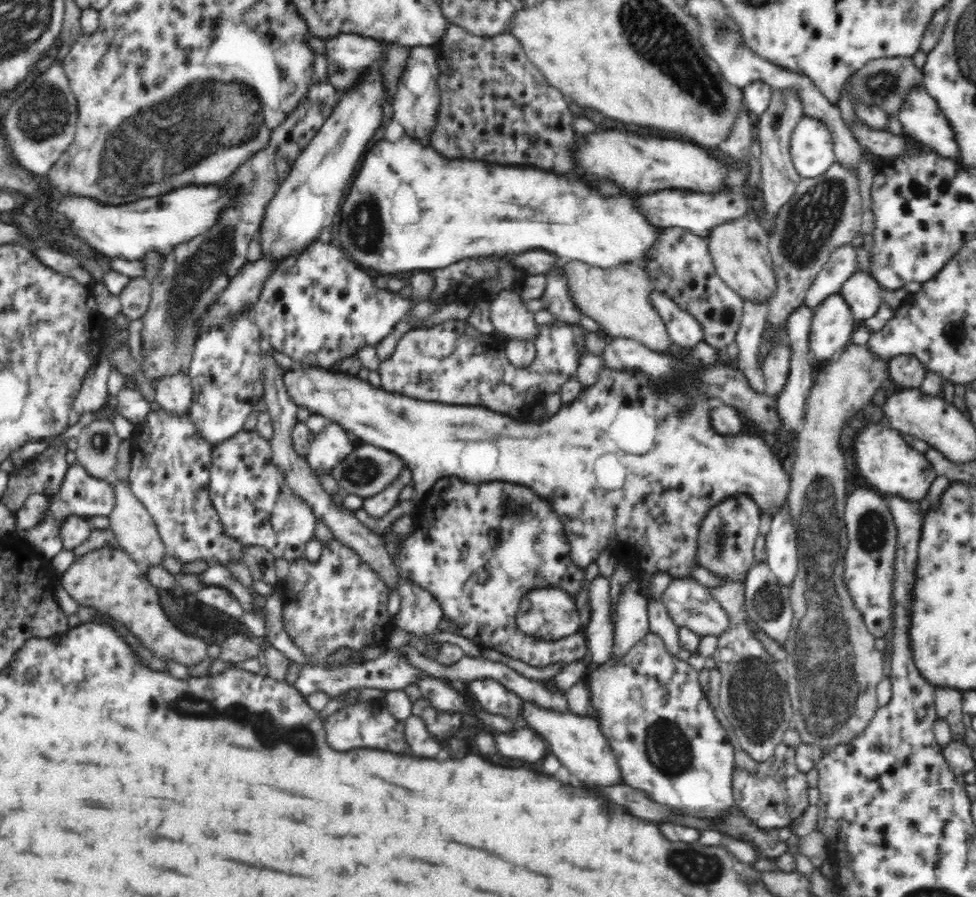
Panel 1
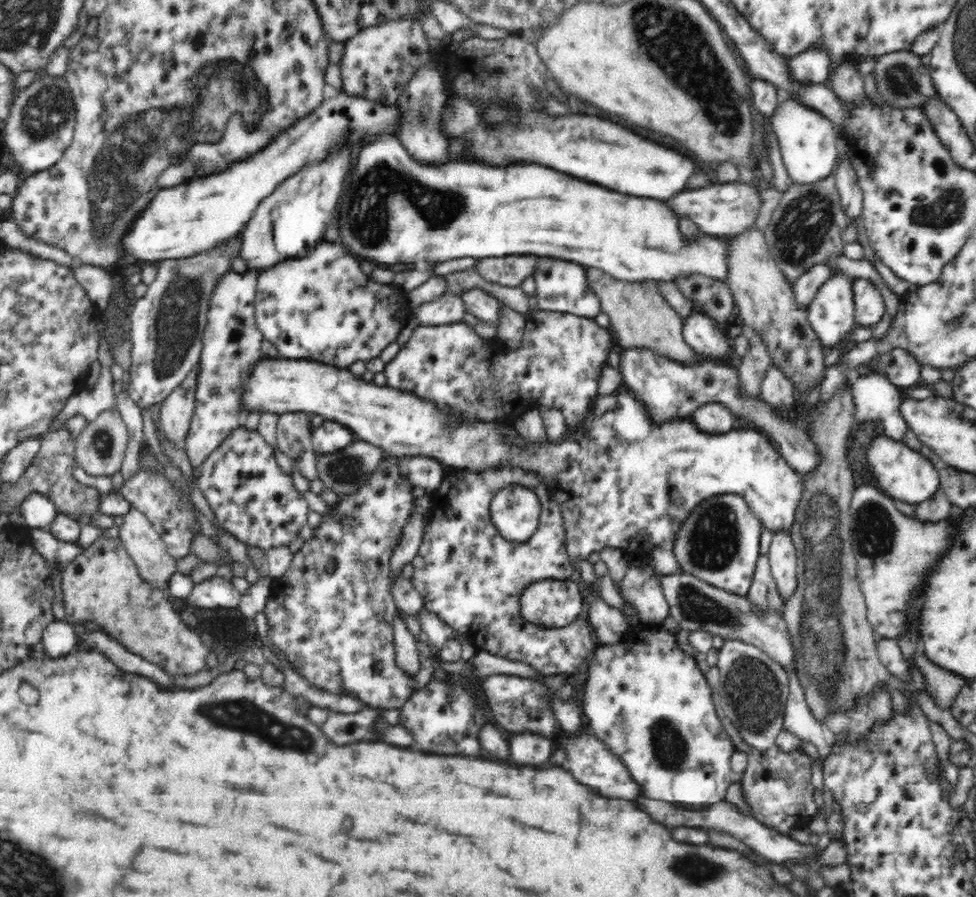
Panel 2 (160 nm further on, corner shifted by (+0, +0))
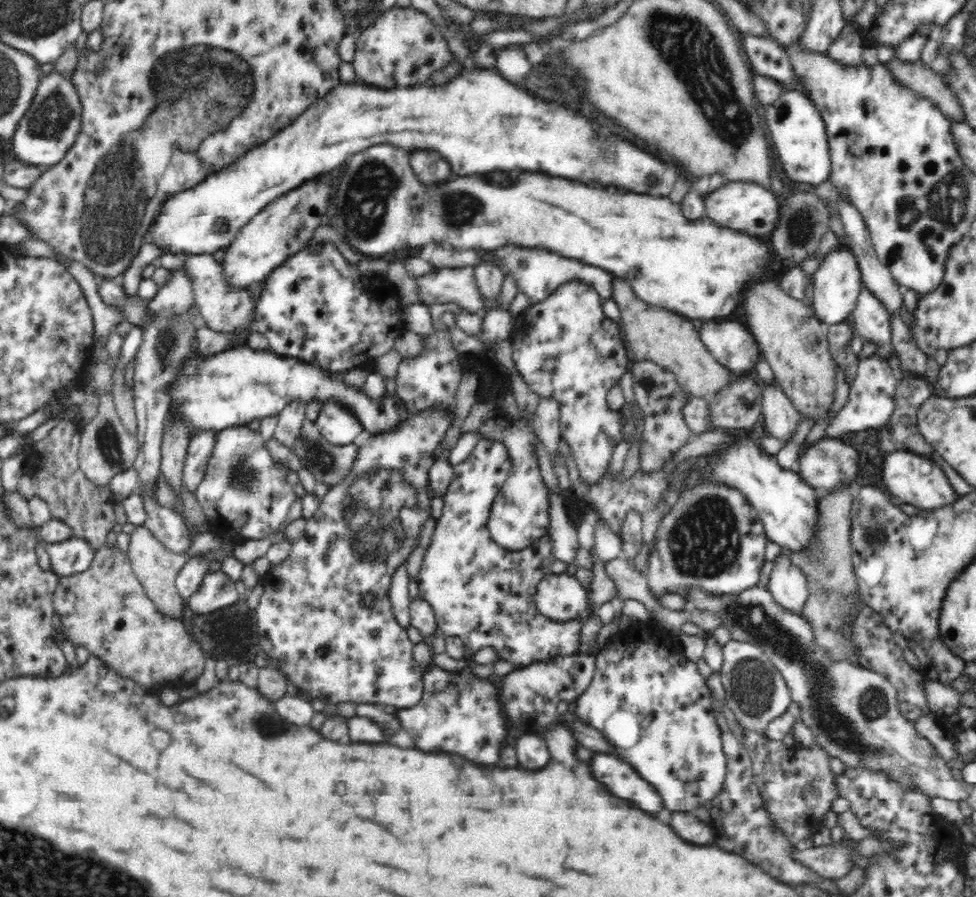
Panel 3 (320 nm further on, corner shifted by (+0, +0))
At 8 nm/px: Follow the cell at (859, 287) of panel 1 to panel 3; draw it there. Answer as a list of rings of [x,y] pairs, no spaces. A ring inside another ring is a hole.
[[[862,286],[856,307],[851,312],[850,322],[864,341],[874,343],[876,354],[882,359],[896,357],[891,333],[891,316],[883,302]]]

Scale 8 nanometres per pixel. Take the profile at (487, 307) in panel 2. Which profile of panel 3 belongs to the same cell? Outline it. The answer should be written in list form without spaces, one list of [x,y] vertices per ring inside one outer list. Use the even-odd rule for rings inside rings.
[[[472,266],[435,268],[416,276],[417,293],[422,305],[456,303],[469,313],[484,313],[485,298],[478,290]]]

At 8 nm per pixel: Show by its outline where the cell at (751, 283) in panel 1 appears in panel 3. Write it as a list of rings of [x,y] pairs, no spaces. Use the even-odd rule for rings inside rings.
[[[772,280],[752,282],[746,298],[746,326],[773,370],[775,380],[802,420],[829,419],[836,388],[837,364],[829,351],[824,324],[804,300],[792,298]]]

